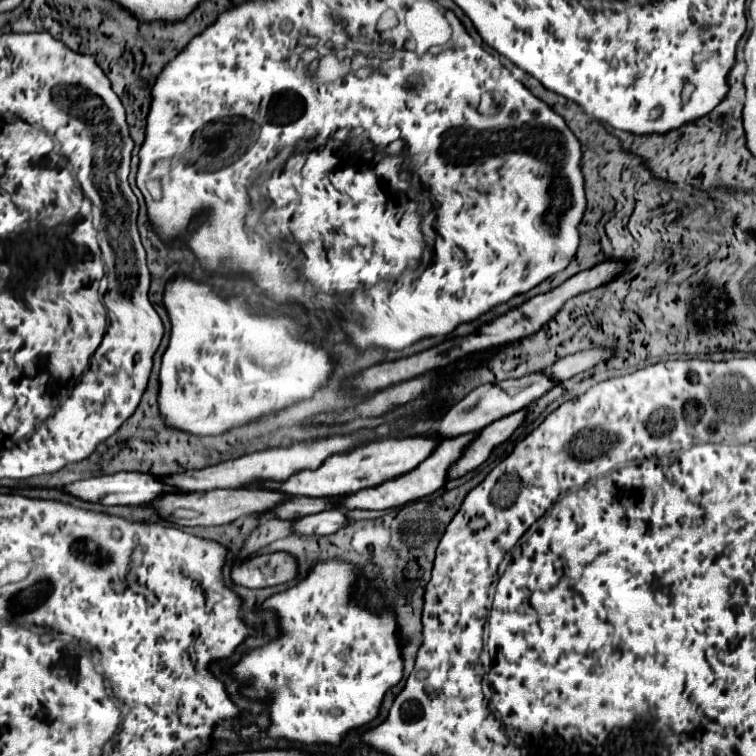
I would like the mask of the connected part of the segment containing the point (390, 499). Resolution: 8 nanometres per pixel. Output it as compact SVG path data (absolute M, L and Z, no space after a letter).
M470 432L470 434L464 434L464 436L456 436L456 438L446 438L440 442L440 446L436 448L436 452L432 456L428 456L420 466L416 466L412 472L406 472L394 480L388 480L384 484L378 484L374 488L364 488L356 494L350 494L350 496L344 496L342 502L340 502L340 508L342 510L352 510L352 508L362 508L362 510L386 510L386 508L396 508L396 506L404 506L408 502L414 502L414 500L420 500L432 492L436 492L438 488L444 486L446 482L446 476L448 476L448 470L450 466L460 460L462 452L468 448L468 444L476 438L478 434L476 432Z

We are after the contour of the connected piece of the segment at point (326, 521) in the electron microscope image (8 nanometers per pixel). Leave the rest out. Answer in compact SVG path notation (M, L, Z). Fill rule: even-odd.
M324 510L320 514L304 516L294 524L296 534L334 534L336 530L344 528L348 524L348 518L342 510Z

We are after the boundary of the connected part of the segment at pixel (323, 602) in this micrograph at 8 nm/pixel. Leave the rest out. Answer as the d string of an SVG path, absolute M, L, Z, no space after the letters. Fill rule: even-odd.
M338 558L316 562L306 580L298 582L294 588L286 592L270 596L264 602L264 608L274 608L278 612L282 638L242 656L242 660L232 668L232 674L236 680L242 682L252 680L256 684L256 690L252 692L254 698L272 700L270 706L272 724L268 728L258 726L242 728L240 736L246 738L272 736L298 740L304 744L316 742L340 744L342 736L350 728L362 726L378 714L384 696L384 692L380 692L380 686L386 684L386 688L390 688L402 680L402 656L400 656L402 646L400 638L396 636L396 618L392 616L392 612L382 612L380 616L376 616L352 600L350 592L354 590L358 578L360 570L350 562L342 562Z

